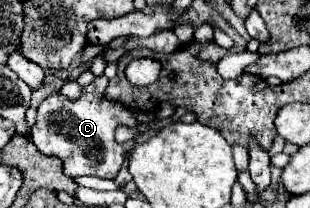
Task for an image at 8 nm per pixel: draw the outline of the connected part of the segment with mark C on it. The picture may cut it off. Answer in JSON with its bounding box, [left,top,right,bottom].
[32,75,140,179]

